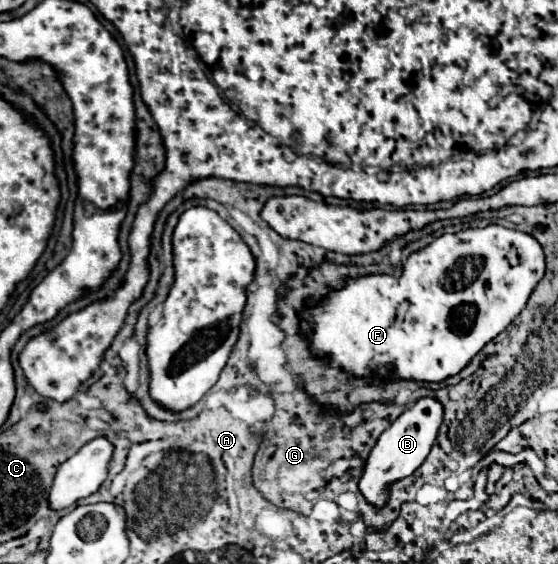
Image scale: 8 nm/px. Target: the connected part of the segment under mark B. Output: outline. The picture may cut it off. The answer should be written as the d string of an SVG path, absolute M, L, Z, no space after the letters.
M420 399L418 403L410 405L376 441L376 445L372 447L366 463L364 463L364 471L362 477L358 481L358 489L364 495L364 499L376 507L382 509L388 505L388 497L390 497L390 485L394 481L400 481L404 477L410 477L428 457L438 427L442 423L442 405L436 399Z

